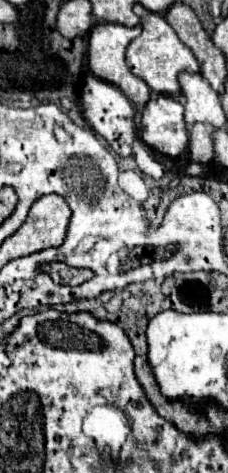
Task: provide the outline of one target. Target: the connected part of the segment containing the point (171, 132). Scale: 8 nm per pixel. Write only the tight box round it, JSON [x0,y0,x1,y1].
[141,94,187,158]

